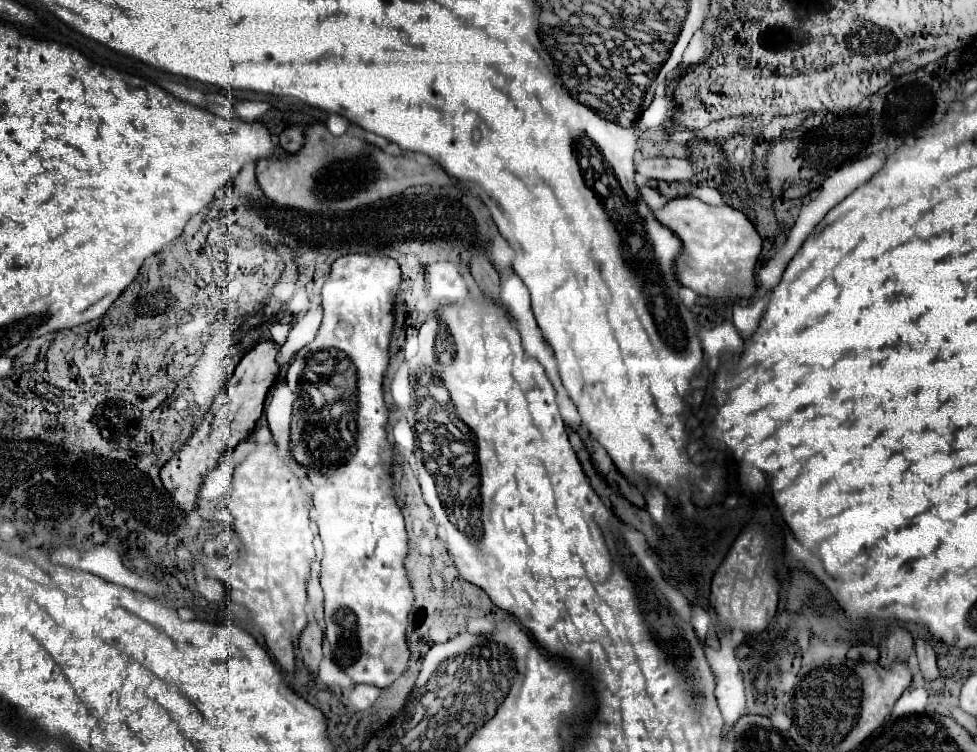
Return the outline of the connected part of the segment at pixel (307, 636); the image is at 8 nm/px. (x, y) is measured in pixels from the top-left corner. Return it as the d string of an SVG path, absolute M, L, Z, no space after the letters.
M309 624L305 634L301 634L301 642L299 642L299 648L301 648L301 656L303 656L303 664L305 668L317 676L319 672L319 662L323 658L323 652L321 652L321 632L315 628L315 624Z

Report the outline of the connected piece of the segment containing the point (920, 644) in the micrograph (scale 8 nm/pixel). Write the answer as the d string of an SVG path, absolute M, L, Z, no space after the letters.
M917 638L915 640L915 650L917 650L917 658L919 658L919 666L921 666L921 672L927 680L935 680L939 676L939 670L937 670L937 656L935 656L935 650L933 646L929 644L929 640L925 638Z

